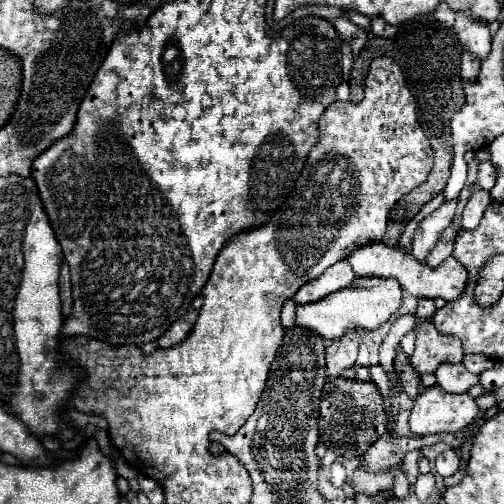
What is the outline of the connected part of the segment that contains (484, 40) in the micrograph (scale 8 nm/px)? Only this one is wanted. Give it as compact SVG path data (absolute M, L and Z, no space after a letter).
M456 14L454 22L454 32L466 52L476 56L480 62L488 58L490 54L490 34L488 34L488 24L480 20L472 20L472 16Z

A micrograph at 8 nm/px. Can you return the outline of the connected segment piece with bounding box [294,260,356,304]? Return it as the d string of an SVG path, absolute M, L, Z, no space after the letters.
M346 260L336 262L334 266L330 266L322 276L318 276L316 280L310 280L308 284L304 284L296 296L294 302L296 304L310 304L316 300L322 300L326 296L330 296L332 292L344 290L354 282L354 272L350 268L350 264Z

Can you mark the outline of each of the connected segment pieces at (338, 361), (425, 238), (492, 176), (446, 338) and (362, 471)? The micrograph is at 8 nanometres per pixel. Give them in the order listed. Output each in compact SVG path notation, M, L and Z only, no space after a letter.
M348 330L342 338L334 340L332 346L326 348L326 368L330 376L340 376L346 368L356 364L358 354L358 334L356 330Z
M456 200L442 204L436 212L426 216L418 224L418 228L414 232L414 240L412 240L412 256L416 256L418 262L426 262L430 250L440 240L440 234L452 224L454 212L456 212Z
M480 162L480 166L478 166L478 186L482 190L492 190L494 180L496 180L496 170L492 168L492 164Z
M422 322L416 328L416 350L410 364L420 374L434 372L442 362L460 362L464 356L462 344L456 336L442 334L432 322Z
M358 466L352 476L352 488L356 494L378 496L380 492L388 492L394 488L394 470L384 468L380 472L370 472L366 466Z

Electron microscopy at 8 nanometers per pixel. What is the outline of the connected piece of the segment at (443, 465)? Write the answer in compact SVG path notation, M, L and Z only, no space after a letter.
M446 450L436 458L434 466L436 466L436 472L440 476L452 476L460 466L460 456L456 450Z

